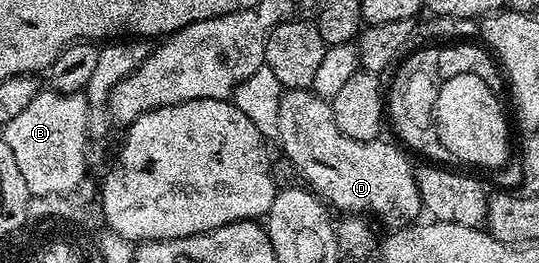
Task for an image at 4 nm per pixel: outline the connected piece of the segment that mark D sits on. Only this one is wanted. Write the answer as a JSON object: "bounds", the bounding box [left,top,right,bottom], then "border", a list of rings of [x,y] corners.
{"bounds":[277,89,423,227],"border":[[[288,89],[283,92],[280,98],[280,127],[277,140],[282,141],[281,152],[294,164],[299,178],[323,202],[329,203],[335,210],[343,209],[343,214],[379,217],[384,224],[390,225],[386,227],[401,227],[411,224],[417,218],[414,216],[423,212],[418,184],[414,178],[416,169],[415,166],[410,166],[411,158],[397,144],[389,145],[385,139],[357,141],[344,135],[344,131],[336,127],[331,102],[310,89]]]}

